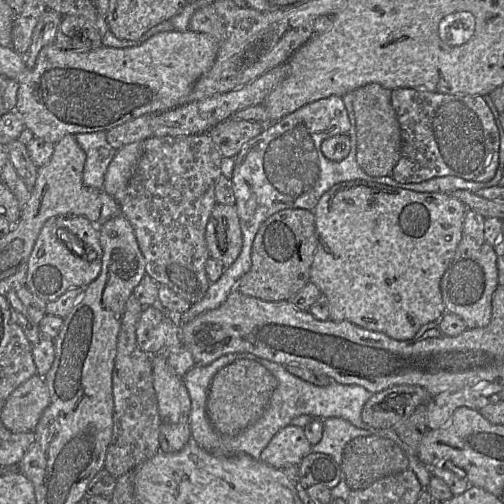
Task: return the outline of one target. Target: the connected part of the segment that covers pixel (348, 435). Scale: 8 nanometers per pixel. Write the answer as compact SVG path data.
M341 418L323 419L323 435L321 440L312 445L312 451L331 456L337 464L342 462L342 454L348 442L358 436L372 435L365 428L358 428Z

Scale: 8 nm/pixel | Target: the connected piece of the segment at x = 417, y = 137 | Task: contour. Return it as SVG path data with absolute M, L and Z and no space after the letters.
M397 88L391 90L391 104L401 131L401 155L391 173L395 181L408 184L456 176L484 182L493 178L499 163L500 137L483 96Z

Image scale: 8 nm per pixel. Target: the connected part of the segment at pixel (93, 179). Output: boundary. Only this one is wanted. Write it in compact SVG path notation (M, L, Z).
M105 131L78 133L74 136L86 154L82 174L85 185L102 190L107 168L116 149L108 143Z

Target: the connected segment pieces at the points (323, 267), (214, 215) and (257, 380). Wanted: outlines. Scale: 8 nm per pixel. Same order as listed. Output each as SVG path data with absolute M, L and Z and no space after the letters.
M367 182L340 183L326 191L313 210L317 247L310 267L310 282L315 284L321 294L326 296L329 320L348 321L358 327L384 333L400 341L413 338L424 324L437 322L446 312L440 290L440 281L461 240L463 219L466 211L466 206L448 193L421 193Z
M235 204L214 205L206 225L205 241L210 257L220 261L224 268L235 261L242 248L242 232Z
M239 358L213 377L207 398L207 411L214 429L222 436L234 436L246 429L267 407L277 387L276 377L258 361Z

